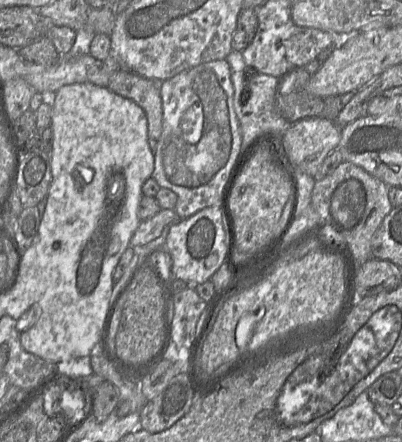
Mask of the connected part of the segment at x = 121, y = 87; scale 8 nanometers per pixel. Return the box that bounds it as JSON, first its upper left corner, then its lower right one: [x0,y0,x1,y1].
[107,70,163,154]

